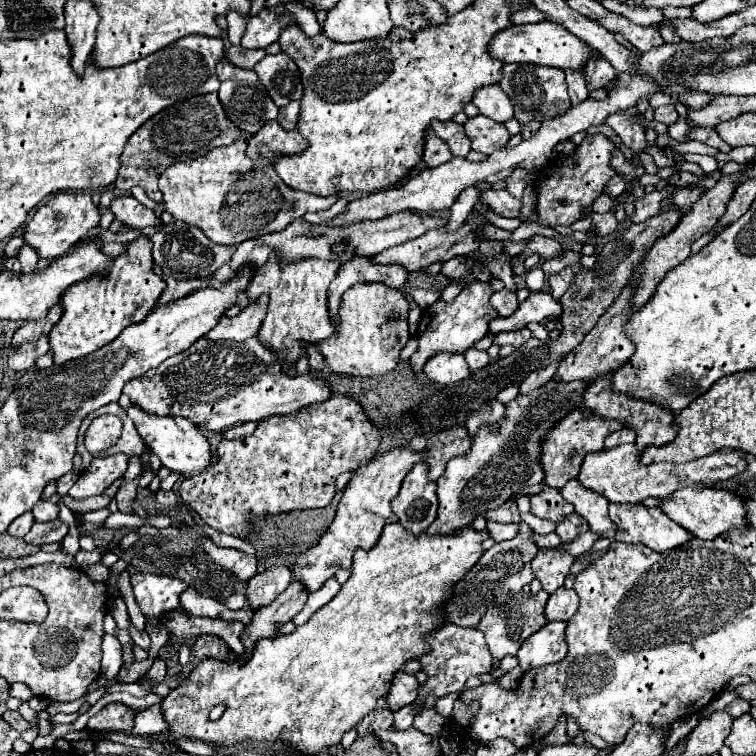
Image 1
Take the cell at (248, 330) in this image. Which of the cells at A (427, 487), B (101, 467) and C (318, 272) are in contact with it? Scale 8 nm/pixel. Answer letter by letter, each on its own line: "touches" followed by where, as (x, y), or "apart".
A: apart
B: apart
C: touches (265, 310)

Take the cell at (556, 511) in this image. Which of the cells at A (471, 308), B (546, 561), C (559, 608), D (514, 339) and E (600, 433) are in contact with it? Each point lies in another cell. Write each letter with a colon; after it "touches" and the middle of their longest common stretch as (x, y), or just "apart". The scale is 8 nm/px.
A: apart
B: apart
C: apart
D: apart
E: touches (551, 487)

